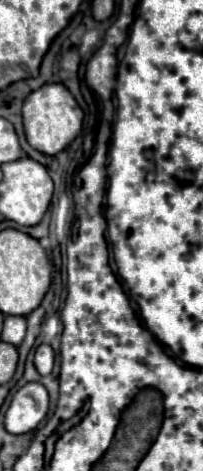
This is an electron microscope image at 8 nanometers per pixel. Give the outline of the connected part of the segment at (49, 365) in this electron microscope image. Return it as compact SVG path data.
M41 344L35 352L35 368L41 376L51 374L53 370L53 348L49 344Z

